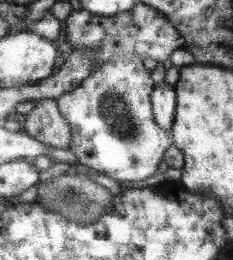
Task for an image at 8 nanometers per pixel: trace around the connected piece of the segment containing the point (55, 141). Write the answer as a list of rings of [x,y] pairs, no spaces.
[[[56,99],[35,100],[35,107],[27,113],[23,123],[25,133],[47,147],[70,150],[71,126],[58,109]]]

